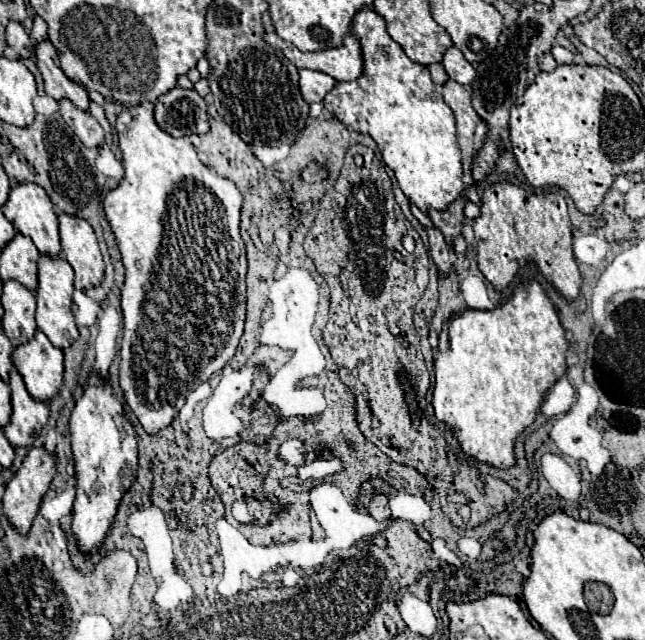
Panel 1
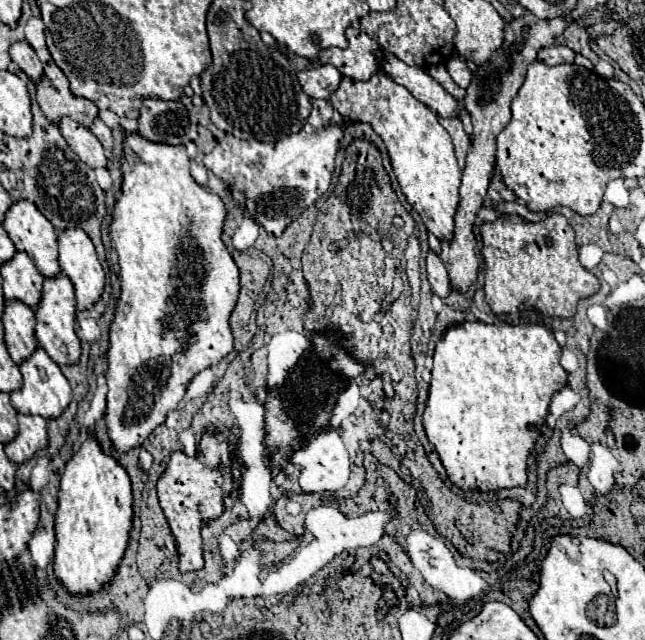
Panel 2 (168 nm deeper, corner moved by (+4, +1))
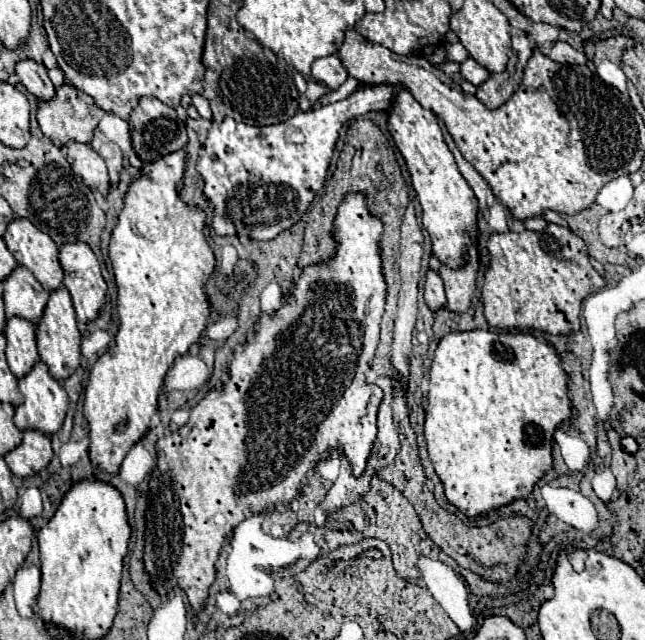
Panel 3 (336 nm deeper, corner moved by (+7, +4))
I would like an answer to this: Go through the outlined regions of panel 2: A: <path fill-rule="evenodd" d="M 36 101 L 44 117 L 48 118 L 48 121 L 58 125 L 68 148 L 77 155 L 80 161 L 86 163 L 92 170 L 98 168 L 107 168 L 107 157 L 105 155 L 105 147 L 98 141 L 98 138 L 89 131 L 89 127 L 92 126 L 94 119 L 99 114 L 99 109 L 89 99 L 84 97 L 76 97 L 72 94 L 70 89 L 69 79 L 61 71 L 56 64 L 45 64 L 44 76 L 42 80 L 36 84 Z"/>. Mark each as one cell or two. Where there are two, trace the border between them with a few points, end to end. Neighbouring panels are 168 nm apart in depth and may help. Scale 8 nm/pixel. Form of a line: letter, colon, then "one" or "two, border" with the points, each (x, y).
A: two, border (56, 123), (63, 116), (69, 116), (77, 123), (88, 128)

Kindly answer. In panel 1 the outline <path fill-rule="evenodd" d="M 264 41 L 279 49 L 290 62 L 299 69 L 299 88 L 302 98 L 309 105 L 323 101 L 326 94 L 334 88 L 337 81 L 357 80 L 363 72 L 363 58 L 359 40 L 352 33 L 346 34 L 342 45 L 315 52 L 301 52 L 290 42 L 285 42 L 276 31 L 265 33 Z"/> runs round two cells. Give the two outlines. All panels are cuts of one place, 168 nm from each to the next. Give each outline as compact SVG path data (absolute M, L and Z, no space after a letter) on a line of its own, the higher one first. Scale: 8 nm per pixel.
M276 31L265 33L264 41L279 49L297 69L307 68L324 72L336 81L357 80L363 72L363 58L359 40L346 34L342 45L315 52L301 52L290 42L285 42Z
M307 68L299 69L299 88L302 98L308 105L323 101L336 82L336 79L324 72Z

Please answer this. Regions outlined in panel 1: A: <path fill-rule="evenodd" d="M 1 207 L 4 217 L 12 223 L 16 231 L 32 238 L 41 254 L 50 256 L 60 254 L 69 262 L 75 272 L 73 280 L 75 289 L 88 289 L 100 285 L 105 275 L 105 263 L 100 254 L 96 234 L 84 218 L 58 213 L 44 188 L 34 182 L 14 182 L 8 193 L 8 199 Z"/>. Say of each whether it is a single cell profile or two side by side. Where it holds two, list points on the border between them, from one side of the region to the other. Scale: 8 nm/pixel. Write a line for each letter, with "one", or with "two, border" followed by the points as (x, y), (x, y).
A: two, border (58, 213), (56, 217), (60, 253)

